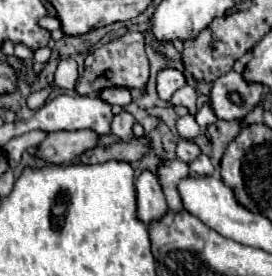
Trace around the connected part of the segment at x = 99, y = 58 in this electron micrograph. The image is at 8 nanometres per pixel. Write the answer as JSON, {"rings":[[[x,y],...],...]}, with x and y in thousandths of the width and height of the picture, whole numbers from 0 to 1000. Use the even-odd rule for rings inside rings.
{"rings":[[[478,112],[456,134],[404,149],[360,178],[346,178],[316,207],[316,257],[294,301],[301,344],[353,344],[390,315],[471,315],[471,322],[522,322],[544,293],[544,214],[529,185],[529,127],[515,112]]]}

